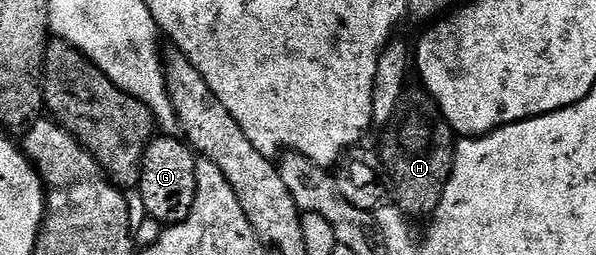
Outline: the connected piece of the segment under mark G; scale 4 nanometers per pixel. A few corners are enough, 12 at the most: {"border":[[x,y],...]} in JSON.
{"border":[[154,136],[141,160],[141,205],[162,226],[193,206],[199,157]]}

